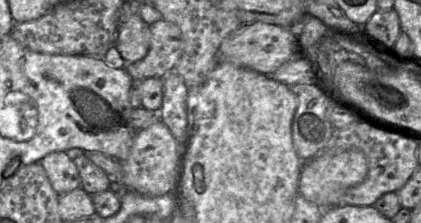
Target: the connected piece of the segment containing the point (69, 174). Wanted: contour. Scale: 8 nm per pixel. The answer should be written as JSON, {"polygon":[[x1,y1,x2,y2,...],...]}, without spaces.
{"polygon":[[66,151,52,152,40,161,53,189,60,195,81,187,81,177,75,162]]}

